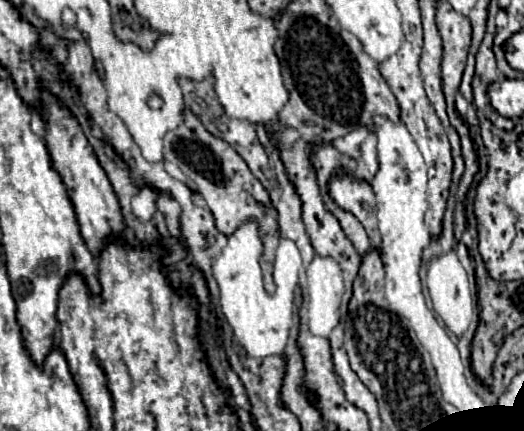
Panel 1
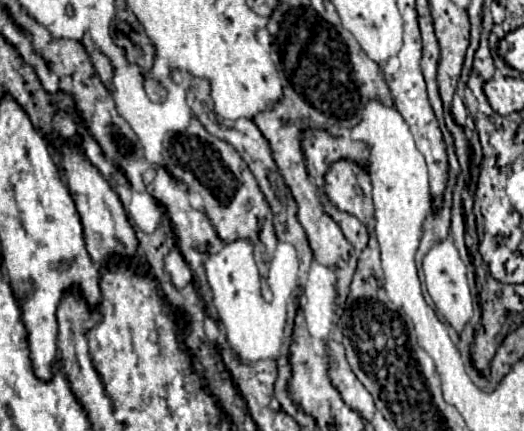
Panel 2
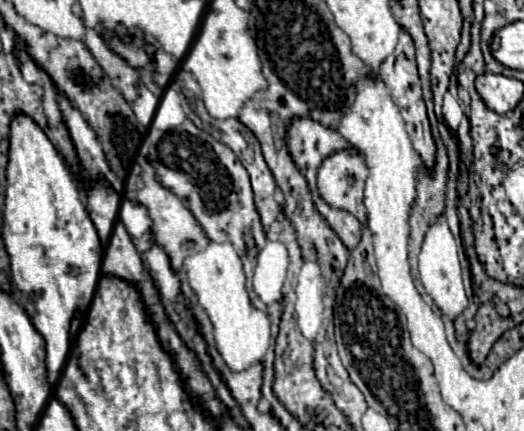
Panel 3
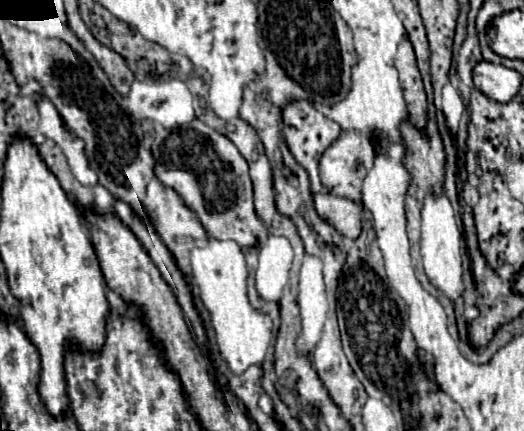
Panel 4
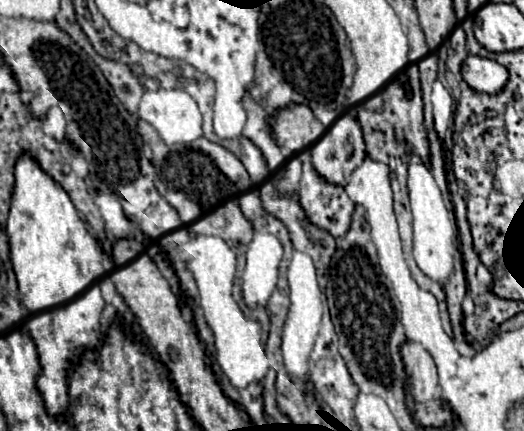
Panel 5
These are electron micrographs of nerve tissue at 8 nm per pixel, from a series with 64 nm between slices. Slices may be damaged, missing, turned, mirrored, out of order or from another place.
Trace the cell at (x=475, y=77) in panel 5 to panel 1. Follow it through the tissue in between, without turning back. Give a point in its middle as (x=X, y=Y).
(x=512, y=98)

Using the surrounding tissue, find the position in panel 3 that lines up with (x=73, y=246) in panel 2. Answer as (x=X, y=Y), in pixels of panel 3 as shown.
(x=83, y=250)

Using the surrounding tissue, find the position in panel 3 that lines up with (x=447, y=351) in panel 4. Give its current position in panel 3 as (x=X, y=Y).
(x=447, y=359)

